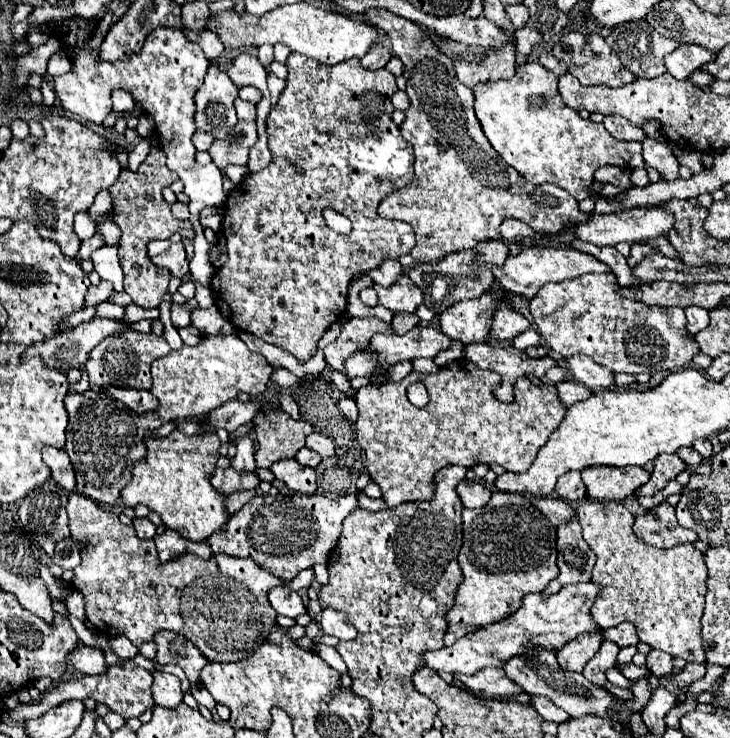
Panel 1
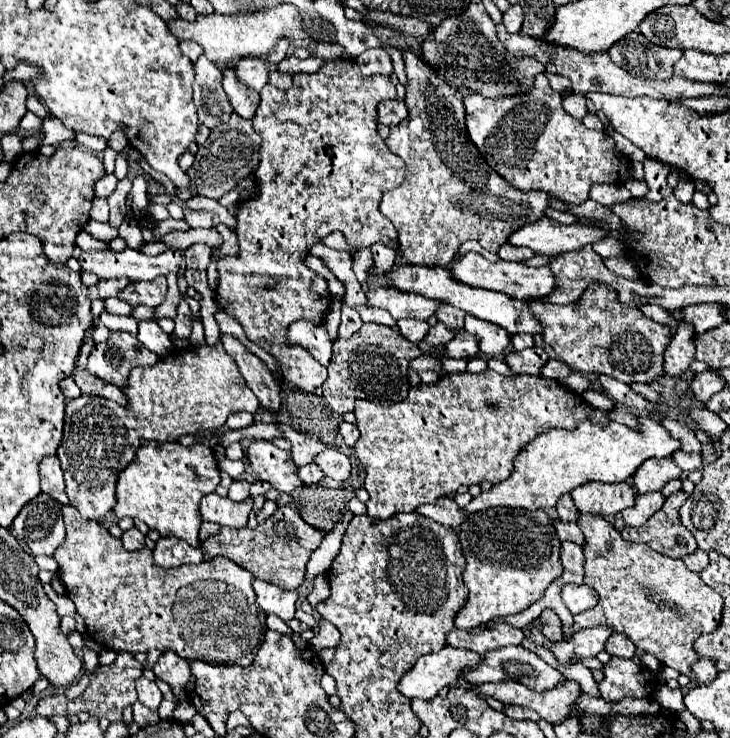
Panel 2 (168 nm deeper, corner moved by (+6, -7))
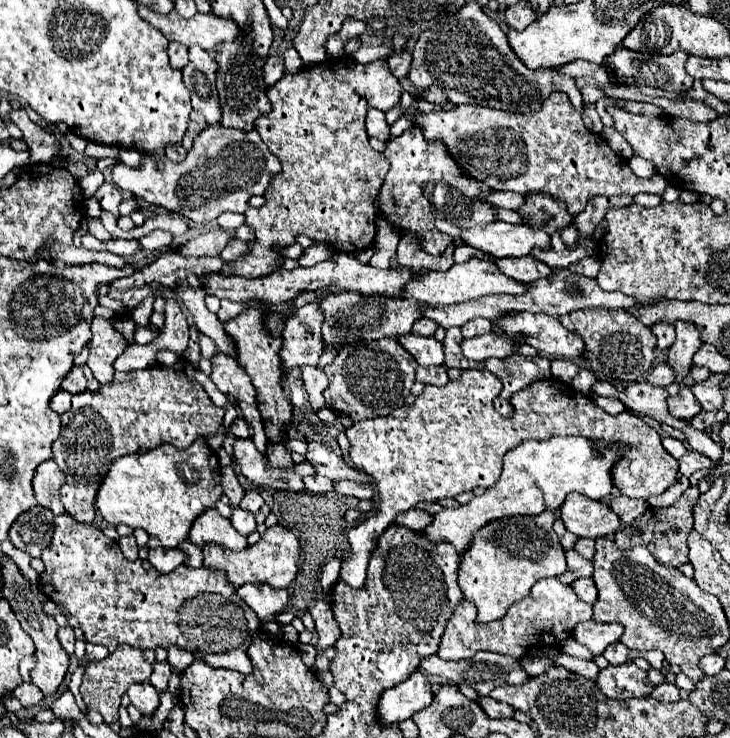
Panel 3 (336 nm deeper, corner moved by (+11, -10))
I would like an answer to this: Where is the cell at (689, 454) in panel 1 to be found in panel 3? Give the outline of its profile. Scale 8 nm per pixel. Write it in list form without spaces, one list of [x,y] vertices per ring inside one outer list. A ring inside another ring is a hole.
[[[688,450],[678,462],[680,462],[680,474],[684,478],[690,478],[694,472],[706,470],[706,468],[712,468],[714,466],[714,462],[710,458],[706,458],[700,452],[694,452],[694,450]]]

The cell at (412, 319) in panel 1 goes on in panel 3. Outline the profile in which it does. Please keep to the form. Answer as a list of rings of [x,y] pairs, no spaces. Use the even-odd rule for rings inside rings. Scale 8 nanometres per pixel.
[[[422,318],[420,322],[416,322],[416,326],[412,326],[412,332],[416,336],[434,336],[436,328],[438,328],[436,322],[432,322],[430,318]]]

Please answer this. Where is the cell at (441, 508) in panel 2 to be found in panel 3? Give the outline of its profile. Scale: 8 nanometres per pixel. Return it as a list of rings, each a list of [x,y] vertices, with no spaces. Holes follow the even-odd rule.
[[[412,508],[412,510],[406,510],[404,514],[398,514],[392,524],[404,526],[404,528],[408,528],[408,530],[422,530],[424,526],[428,526],[430,520],[432,520],[430,514],[426,514],[426,512],[420,510],[420,508]]]

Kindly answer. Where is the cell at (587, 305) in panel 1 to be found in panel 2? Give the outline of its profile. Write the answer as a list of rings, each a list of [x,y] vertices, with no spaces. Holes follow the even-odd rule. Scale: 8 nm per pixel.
[[[591,283],[579,301],[555,305],[529,301],[529,311],[541,323],[541,335],[555,357],[575,373],[609,375],[623,383],[651,383],[665,375],[663,353],[671,341],[671,329],[649,317],[637,307],[619,301],[619,295],[605,283]]]

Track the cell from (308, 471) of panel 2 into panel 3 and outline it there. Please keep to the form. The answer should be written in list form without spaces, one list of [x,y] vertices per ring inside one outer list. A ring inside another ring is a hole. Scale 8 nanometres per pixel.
[[[308,476],[308,478],[304,478],[304,484],[306,484],[306,488],[308,488],[310,492],[318,492],[318,494],[324,494],[324,492],[334,490],[332,480],[320,478],[320,476]]]

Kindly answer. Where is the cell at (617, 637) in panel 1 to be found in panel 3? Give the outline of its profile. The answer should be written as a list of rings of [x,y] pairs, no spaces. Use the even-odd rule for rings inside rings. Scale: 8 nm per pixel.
[[[614,642],[612,646],[606,648],[604,652],[604,658],[612,664],[612,666],[618,666],[618,664],[626,664],[630,660],[634,660],[638,654],[634,650],[628,650],[622,642]]]

